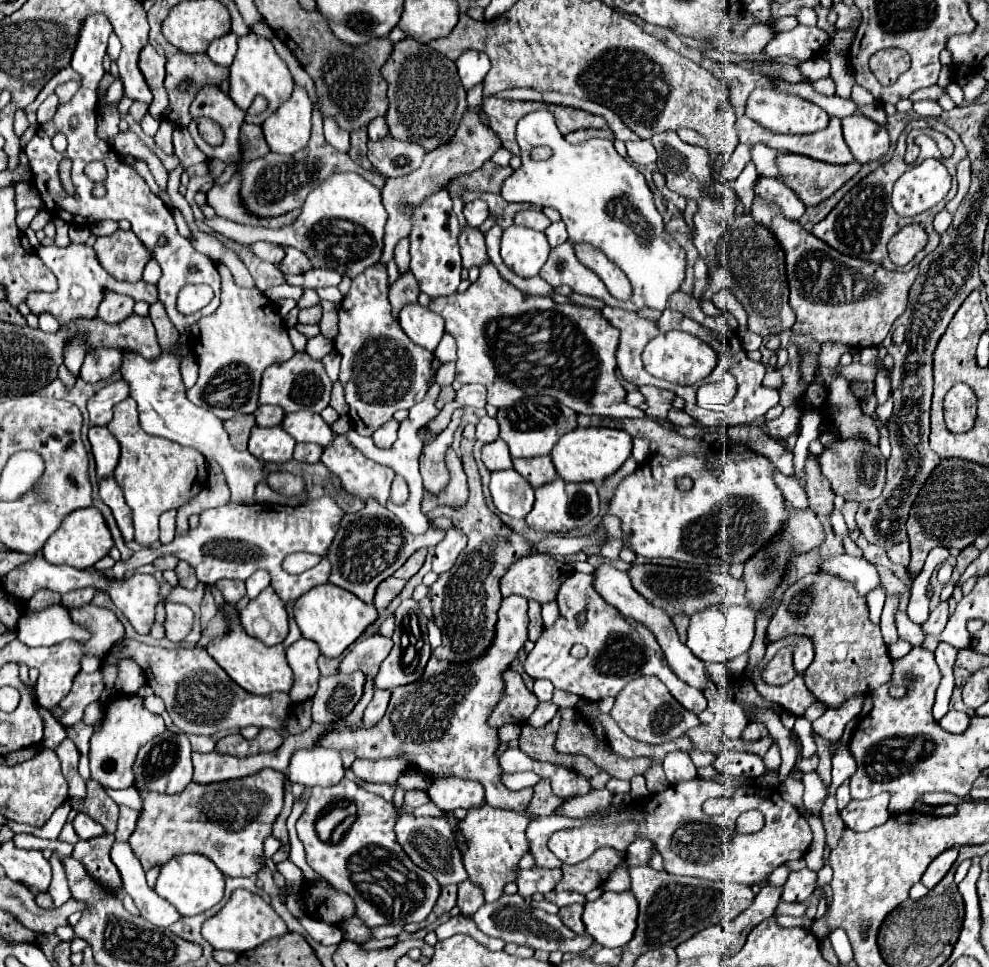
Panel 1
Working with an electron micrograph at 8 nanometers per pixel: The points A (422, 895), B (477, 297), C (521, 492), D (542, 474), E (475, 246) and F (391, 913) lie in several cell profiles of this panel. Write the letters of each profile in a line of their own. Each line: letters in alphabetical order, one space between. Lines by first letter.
A F
B
C
D
E

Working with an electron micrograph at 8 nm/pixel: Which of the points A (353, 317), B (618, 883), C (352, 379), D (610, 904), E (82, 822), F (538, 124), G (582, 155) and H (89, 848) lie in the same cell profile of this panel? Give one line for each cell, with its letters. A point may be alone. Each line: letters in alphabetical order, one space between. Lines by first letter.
A C
B
D
E
F G
H

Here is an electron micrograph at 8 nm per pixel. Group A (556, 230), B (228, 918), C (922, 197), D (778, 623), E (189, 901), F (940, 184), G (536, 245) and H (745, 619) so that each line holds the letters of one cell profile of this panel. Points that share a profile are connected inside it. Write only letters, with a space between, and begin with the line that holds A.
A
B
C F
D
E
G
H

